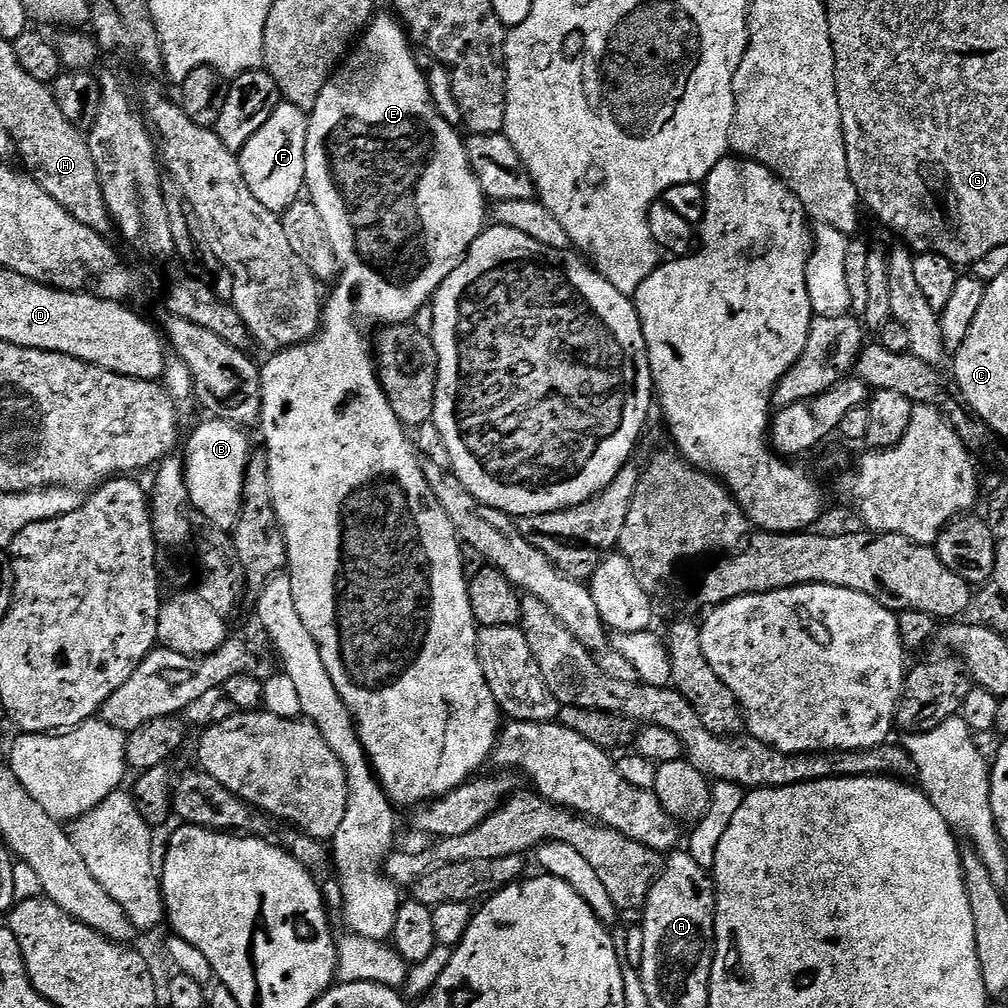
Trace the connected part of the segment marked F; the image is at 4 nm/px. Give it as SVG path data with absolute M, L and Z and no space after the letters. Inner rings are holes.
M281 102L270 114L270 122L246 142L238 159L242 178L250 186L250 194L266 206L266 210L283 214L290 205L297 203L306 185L306 134L308 133L309 113L305 109L287 102ZM301 192L301 196L300 196Z

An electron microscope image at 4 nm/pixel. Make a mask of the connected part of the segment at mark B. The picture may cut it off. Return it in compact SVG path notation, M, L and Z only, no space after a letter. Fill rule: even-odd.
M208 418L205 421L205 424L200 424L193 430L192 437L188 440L188 449L182 452L188 500L195 511L197 508L208 519L207 523L211 527L231 533L240 517L240 508L244 505L244 479L254 445L248 441L248 436L244 433L247 431L239 424L232 424L228 420L219 418Z

